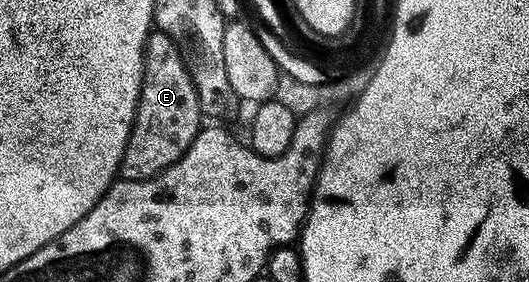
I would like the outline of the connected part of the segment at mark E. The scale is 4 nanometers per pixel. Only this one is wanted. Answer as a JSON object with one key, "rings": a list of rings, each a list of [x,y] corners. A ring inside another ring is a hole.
{"rings":[[[164,30],[149,33],[144,48],[144,80],[126,150],[117,175],[128,181],[150,180],[174,164],[200,132],[204,110],[183,53]]]}

